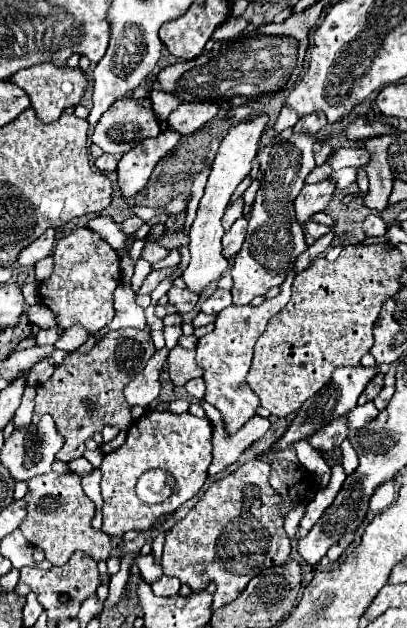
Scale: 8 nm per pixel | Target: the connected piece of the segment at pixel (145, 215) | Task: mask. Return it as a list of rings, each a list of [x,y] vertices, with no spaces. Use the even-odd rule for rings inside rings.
[[[136,206],[133,210],[133,214],[139,217],[143,222],[148,222],[153,217],[162,213],[162,209],[154,209],[145,206]]]

